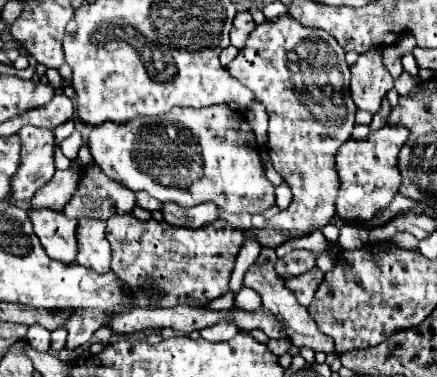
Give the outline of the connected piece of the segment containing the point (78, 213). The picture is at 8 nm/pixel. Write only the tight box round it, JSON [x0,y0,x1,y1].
[64,162,136,219]

